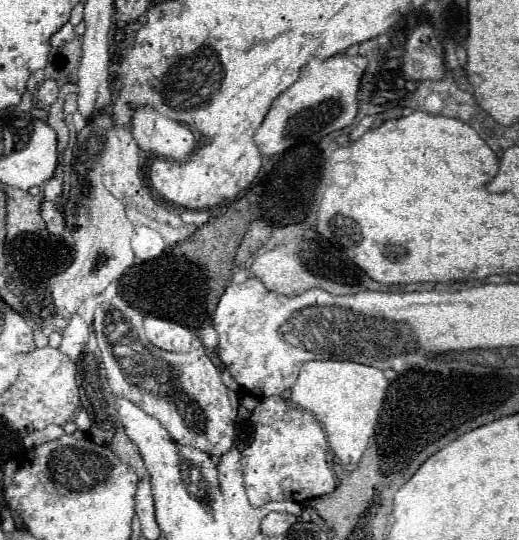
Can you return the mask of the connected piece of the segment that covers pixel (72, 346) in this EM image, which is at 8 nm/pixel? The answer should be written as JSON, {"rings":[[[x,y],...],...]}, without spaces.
{"rings":[[[74,315],[74,317],[70,319],[70,325],[64,329],[62,335],[64,335],[64,341],[62,341],[60,349],[62,349],[68,357],[76,359],[76,357],[82,353],[86,341],[88,341],[88,337],[90,337],[90,327],[88,327],[88,323],[86,323],[80,315]]]}

